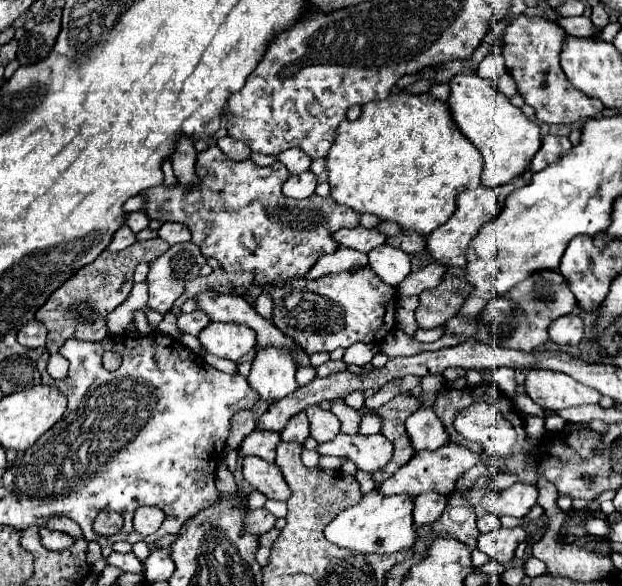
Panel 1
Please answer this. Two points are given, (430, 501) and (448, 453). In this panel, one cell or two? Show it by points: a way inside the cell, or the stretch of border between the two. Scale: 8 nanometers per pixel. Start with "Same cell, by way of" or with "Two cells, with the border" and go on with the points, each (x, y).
Two cells, with the border (415, 497), (430, 491), (439, 492), (439, 494), (449, 495)

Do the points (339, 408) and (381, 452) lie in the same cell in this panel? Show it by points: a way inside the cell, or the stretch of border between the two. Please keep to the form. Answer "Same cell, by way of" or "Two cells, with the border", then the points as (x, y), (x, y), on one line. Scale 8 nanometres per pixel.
Two cells, with the border (340, 433), (348, 435), (355, 435), (358, 433)

